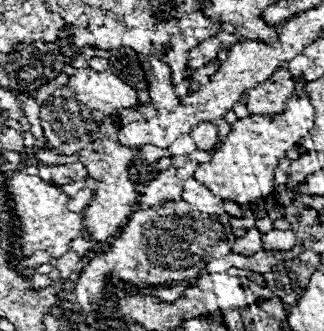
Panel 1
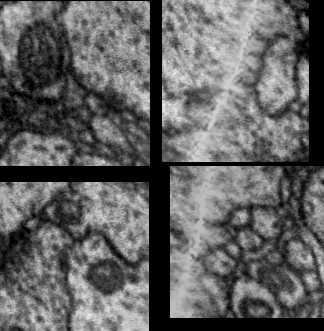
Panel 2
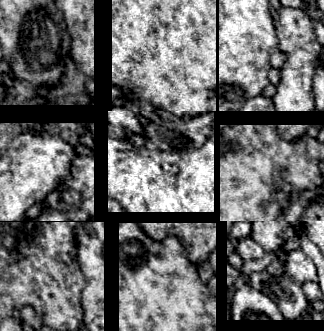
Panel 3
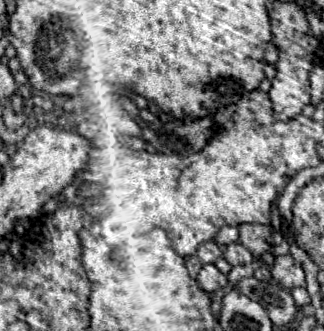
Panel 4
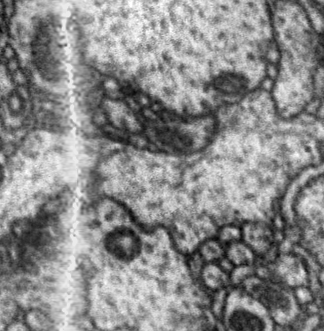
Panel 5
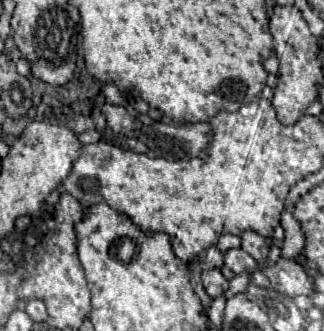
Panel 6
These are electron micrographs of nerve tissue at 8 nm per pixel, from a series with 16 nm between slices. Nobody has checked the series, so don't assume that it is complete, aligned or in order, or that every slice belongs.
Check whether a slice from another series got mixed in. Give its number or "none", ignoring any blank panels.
1

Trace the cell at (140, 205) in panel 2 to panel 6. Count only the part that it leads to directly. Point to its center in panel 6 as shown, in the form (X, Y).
(240, 184)

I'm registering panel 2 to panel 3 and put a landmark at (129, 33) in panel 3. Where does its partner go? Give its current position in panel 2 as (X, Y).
(110, 41)

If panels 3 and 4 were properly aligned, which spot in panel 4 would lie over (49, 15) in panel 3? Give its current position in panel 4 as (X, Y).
(69, 26)

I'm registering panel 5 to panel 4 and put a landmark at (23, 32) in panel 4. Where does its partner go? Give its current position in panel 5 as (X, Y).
(21, 33)

